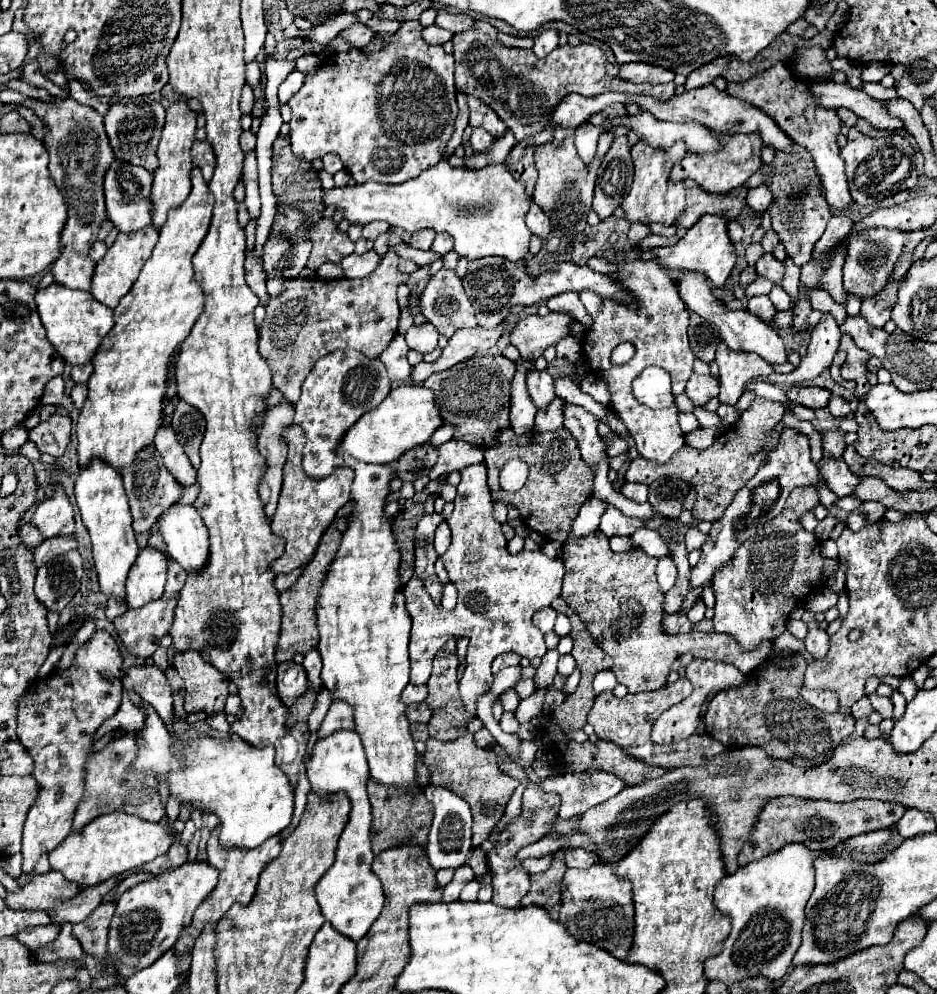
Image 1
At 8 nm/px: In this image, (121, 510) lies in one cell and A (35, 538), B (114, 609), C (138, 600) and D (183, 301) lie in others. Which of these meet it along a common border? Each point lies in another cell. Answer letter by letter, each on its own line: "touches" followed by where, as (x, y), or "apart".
A: apart
B: touches (115, 596)
C: touches (127, 574)
D: touches (102, 461)

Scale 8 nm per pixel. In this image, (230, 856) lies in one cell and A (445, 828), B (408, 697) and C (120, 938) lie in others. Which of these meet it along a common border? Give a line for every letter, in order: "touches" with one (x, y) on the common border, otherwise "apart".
A: apart
B: apart
C: touches (201, 901)

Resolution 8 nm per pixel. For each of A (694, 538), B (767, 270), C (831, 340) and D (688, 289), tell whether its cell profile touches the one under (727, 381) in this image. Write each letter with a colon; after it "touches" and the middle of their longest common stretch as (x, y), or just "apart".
A: apart
B: apart
C: touches (764, 375)
D: touches (748, 351)

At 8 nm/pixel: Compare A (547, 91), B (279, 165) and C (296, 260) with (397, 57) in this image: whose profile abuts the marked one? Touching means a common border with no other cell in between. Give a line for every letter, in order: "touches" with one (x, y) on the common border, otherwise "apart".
A: touches (453, 72)
B: touches (295, 153)
C: apart

